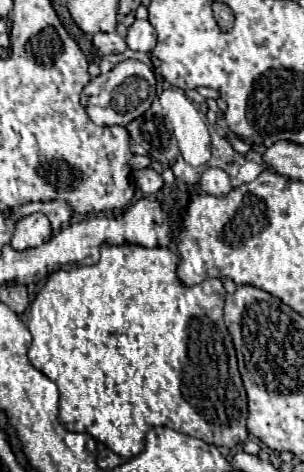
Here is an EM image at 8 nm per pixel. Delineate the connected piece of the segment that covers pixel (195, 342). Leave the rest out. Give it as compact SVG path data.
M104 243L104 245L100 245L100 261L96 265L74 267L68 271L54 271L30 305L28 329L32 333L32 347L28 349L28 359L38 371L42 371L48 379L52 379L58 385L58 391L60 391L58 419L60 419L62 427L68 431L74 431L74 433L92 435L96 441L110 447L116 455L120 455L120 425L128 433L134 431L134 427L144 431L144 441L136 441L136 445L134 445L140 449L144 449L148 431L152 427L170 427L174 431L202 439L208 445L216 445L216 447L226 445L232 449L236 443L248 441L248 429L246 429L248 399L246 399L246 391L244 391L244 385L242 385L242 379L240 379L240 373L236 367L236 359L232 353L234 351L232 339L230 339L224 319L222 319L222 309L224 309L224 299L226 299L222 281L206 279L196 287L184 287L184 285L180 285L180 281L176 277L176 267L170 267L170 263L178 263L178 255L174 251L170 251L168 247L148 249L148 247L134 245L134 243L122 243L122 245Z

